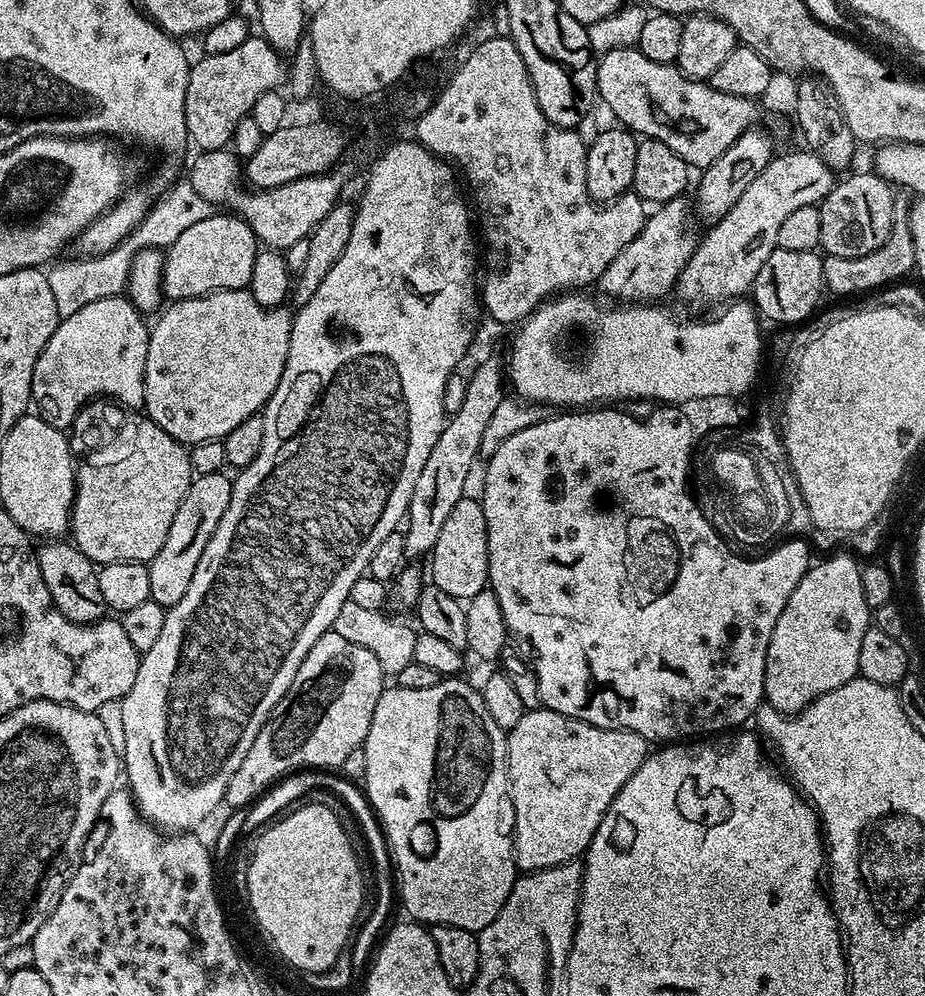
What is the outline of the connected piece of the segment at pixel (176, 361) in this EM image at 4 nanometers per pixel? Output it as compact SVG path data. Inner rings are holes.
M211 292L198 298L189 300L178 300L167 305L163 311L155 317L156 325L151 325L148 334L148 349L146 350L146 370L144 371L144 403L143 411L166 434L170 434L185 446L210 442L211 440L223 440L234 426L244 422L246 418L257 415L268 403L268 399L274 394L278 382L282 378L282 370L286 366L286 354L290 352L290 334L287 330L281 332L268 332L268 327L272 324L273 313L269 309L258 306L250 294L237 294L236 292Z

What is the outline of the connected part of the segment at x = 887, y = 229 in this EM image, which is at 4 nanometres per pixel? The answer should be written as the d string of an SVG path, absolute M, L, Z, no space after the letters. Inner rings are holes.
M875 171L856 172L853 176L845 175L845 180L837 179L833 183L830 194L820 201L820 217L822 218L822 238L820 248L827 255L838 258L862 258L866 254L874 254L892 236L892 229L898 219L896 213L896 200L892 197L893 185L889 184L883 176Z

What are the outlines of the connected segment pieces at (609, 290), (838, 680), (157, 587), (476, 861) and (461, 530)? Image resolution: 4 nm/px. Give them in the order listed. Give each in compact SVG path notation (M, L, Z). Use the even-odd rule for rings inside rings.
M681 194L659 205L653 211L656 213L645 219L638 238L634 238L634 242L630 242L630 246L606 266L598 281L598 288L605 292L605 297L616 302L656 302L661 299L659 296L675 289L676 281L680 279L686 262L690 262L698 243L698 232L696 234L692 229L694 208L686 197Z
M832 556L821 564L813 563L802 582L794 586L786 610L774 622L774 634L770 634L770 646L766 650L764 700L774 710L785 714L801 712L822 694L857 679L858 649L862 646L862 634L870 627L870 609L862 595L860 569L861 565L848 556Z
M218 471L193 479L190 490L186 490L186 498L182 498L182 506L178 506L178 514L174 514L174 522L170 525L170 534L166 534L166 542L162 542L162 550L158 550L156 557L148 564L151 600L158 602L166 610L173 608L182 598L182 594L186 594L186 586L190 586L190 578L194 578L194 570L198 570L198 558L202 558L202 550L206 542L210 542L226 506L230 506L232 480L224 475L223 471Z
M444 678L439 684L430 686L430 690L406 690L399 686L388 686L378 698L378 706L374 706L374 718L370 722L370 730L363 742L366 754L366 770L362 781L370 805L383 834L387 839L388 853L394 869L394 888L398 893L398 904L409 912L413 921L425 926L445 924L458 926L462 930L480 933L494 918L498 918L498 910L510 898L510 890L514 886L518 869L516 855L512 845L513 833L516 831L514 806L508 790L508 738L505 729L490 718L490 710L486 710L486 702L482 702L479 687L467 684L461 678Z
M465 498L450 510L442 530L434 533L436 545L430 548L432 560L431 583L438 590L446 590L456 600L467 602L474 594L485 591L488 584L488 535L486 534L486 514L479 499Z

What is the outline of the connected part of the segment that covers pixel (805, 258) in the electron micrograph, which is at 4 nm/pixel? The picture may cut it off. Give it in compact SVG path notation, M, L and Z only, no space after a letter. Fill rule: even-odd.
M779 246L770 254L770 258L766 258L766 266L758 270L758 278L750 289L750 300L757 313L765 321L773 320L780 324L778 326L803 325L820 308L818 306L823 296L826 296L826 289L821 253L816 250L786 250Z

